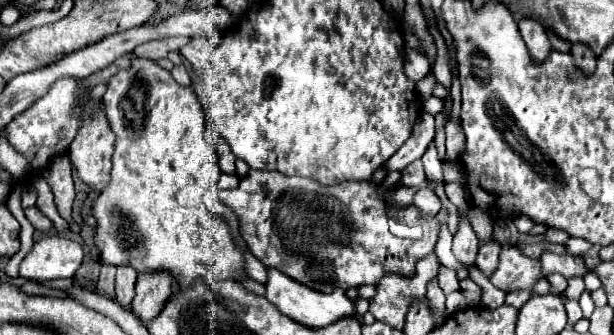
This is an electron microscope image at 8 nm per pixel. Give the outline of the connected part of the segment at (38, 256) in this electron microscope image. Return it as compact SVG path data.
M45 236L33 244L31 252L23 258L19 266L19 276L27 280L53 280L71 278L83 260L81 244L71 238Z

